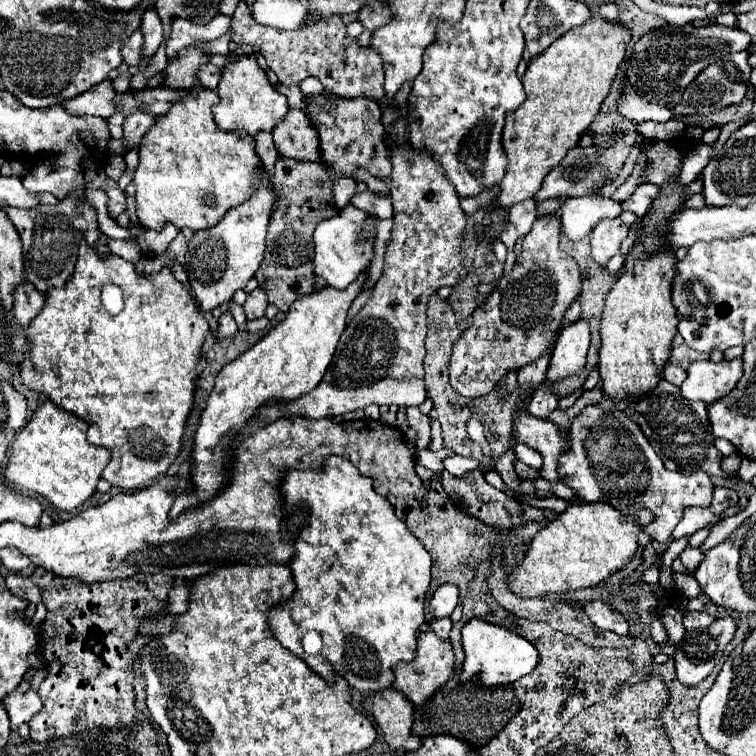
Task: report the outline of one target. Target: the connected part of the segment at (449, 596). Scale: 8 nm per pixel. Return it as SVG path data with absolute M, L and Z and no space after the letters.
M445 583L433 593L429 607L435 617L449 617L457 607L457 603L459 603L459 589L451 583Z

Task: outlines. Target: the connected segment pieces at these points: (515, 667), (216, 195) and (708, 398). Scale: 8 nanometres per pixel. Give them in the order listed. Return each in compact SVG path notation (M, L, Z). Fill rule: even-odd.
M479 617L465 623L463 631L463 649L465 649L465 663L463 663L463 679L479 677L479 683L493 687L493 685L507 685L515 683L519 677L531 673L539 665L539 653L525 637L503 629L499 625L491 625Z
M193 87L193 93L187 99L175 103L171 111L155 121L155 125L143 135L139 147L139 167L133 175L133 183L137 187L135 203L137 203L137 217L139 225L145 229L161 231L167 223L173 223L177 229L191 229L201 231L215 227L221 217L235 205L247 201L257 183L255 169L261 167L261 159L255 153L255 139L235 139L235 135L227 135L219 131L213 121L211 107L219 101L217 93L211 89Z
M741 359L735 361L695 361L687 371L687 381L681 385L681 395L689 401L715 403L735 389L743 375Z

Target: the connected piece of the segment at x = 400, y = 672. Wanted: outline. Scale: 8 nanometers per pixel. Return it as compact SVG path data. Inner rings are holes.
M433 631L421 633L419 641L417 641L417 657L411 663L397 663L395 669L395 683L393 687L399 691L403 691L403 695L415 703L415 705L423 705L427 703L433 693L443 687L455 673L455 655L453 655L453 647L449 641L439 639Z

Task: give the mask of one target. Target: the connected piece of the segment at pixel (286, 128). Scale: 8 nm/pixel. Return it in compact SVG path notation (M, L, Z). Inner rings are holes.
M291 109L287 119L273 131L273 139L279 143L277 151L289 159L315 159L319 161L315 129L305 121L301 109Z

